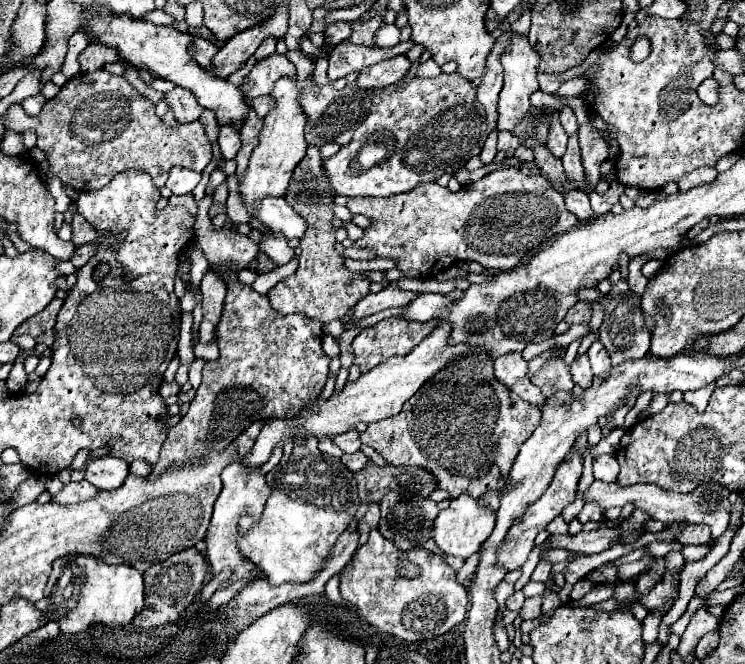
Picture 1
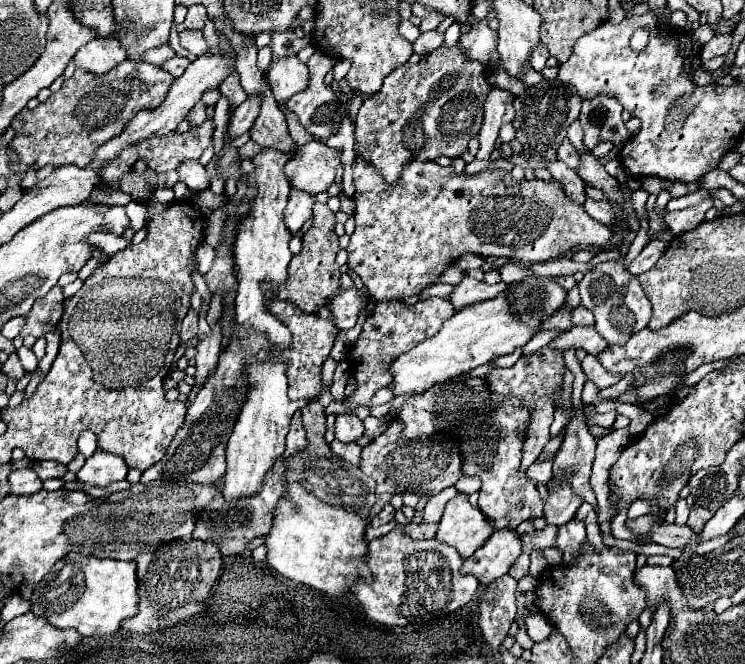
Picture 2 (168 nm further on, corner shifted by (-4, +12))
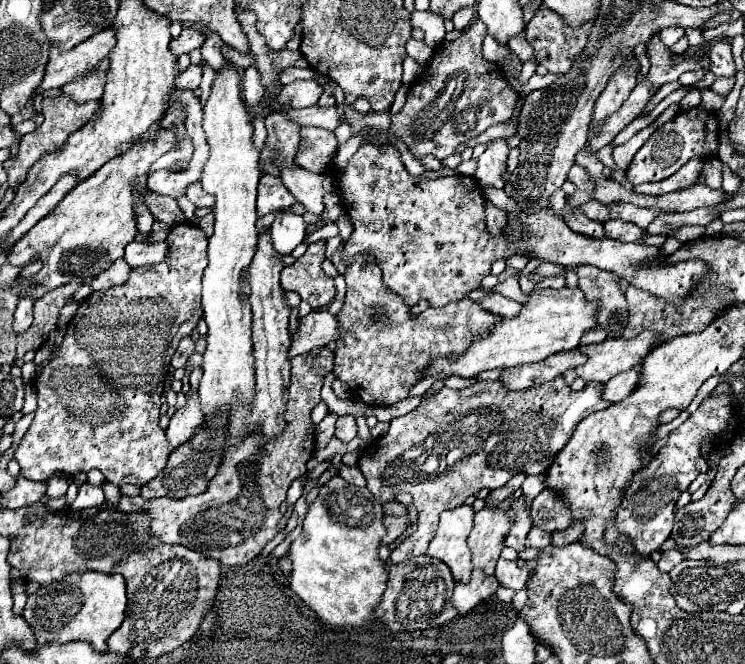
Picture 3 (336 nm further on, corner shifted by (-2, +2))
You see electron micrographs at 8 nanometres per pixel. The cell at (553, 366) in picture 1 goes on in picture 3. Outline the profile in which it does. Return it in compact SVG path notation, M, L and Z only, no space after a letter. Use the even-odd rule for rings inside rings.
M545 488L531 506L531 520L535 526L541 526L543 530L555 532L555 530L565 530L573 522L573 512L559 494L553 490Z

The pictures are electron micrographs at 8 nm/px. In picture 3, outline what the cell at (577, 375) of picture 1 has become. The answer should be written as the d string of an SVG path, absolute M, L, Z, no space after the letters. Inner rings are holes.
M637 366L637 370L627 370L627 372L621 372L621 374L613 376L609 382L603 384L601 398L609 400L609 402L619 402L619 400L627 398L627 394L631 394L637 386L639 372L641 372L641 368Z

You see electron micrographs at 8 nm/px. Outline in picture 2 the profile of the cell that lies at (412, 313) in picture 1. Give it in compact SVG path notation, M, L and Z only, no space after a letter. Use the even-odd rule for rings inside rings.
M463 278L463 280L455 286L455 292L449 296L449 300L451 300L453 306L459 310L459 308L471 306L471 304L483 302L483 300L487 300L487 298L495 298L497 294L503 292L503 288L507 288L505 282L485 284L485 282L475 280L475 278Z

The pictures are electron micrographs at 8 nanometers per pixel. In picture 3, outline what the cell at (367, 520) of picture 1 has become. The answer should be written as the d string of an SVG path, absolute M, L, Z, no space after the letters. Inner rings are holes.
M385 516L385 518L383 518L383 524L385 524L385 528L387 528L387 534L385 534L385 538L383 538L381 542L383 542L383 544L391 544L391 542L395 542L395 538L397 538L411 522L407 522L405 518Z

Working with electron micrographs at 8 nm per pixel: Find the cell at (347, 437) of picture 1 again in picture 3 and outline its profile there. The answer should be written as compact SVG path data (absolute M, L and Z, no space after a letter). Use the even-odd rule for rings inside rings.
M341 416L341 418L337 420L335 436L337 436L341 442L351 442L351 440L357 436L355 418L353 418L353 416Z

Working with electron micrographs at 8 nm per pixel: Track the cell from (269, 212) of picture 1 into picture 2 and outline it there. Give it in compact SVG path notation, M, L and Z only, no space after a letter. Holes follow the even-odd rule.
M293 190L289 194L289 202L287 202L285 214L283 214L285 216L285 226L287 226L289 232L293 232L293 234L299 232L301 226L313 216L313 212L311 212L313 202L315 202L315 198L305 194L305 192Z

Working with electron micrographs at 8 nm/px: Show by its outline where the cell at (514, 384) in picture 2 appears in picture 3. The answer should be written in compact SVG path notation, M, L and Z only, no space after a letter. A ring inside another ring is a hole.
M557 376L553 382L531 386L527 390L509 390L501 380L483 380L463 390L443 388L441 392L423 400L413 412L393 418L389 432L381 438L373 438L363 448L359 458L359 468L367 480L367 488L381 504L393 502L399 492L409 492L419 514L415 533L397 545L388 558L389 562L397 564L411 556L426 554L437 530L441 512L461 506L471 494L477 494L481 488L495 490L517 472L545 472L551 466L555 454L569 442L581 418L589 416L591 412L603 410L605 406L609 406L609 402L601 398L599 382L591 382L583 390L575 392L565 384L563 376Z

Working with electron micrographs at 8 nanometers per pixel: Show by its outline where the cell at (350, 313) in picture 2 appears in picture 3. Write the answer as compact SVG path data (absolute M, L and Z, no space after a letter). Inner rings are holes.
M321 310L311 312L299 320L299 332L293 336L291 358L299 354L307 354L313 348L327 346L329 342L339 340L339 320L335 314Z

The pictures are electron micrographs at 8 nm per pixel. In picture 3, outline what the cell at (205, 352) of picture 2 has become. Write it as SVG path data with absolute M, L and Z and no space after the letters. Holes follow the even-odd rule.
M187 392L187 402L183 408L179 408L173 416L171 416L171 424L167 428L167 438L171 448L177 448L179 444L187 442L195 428L201 424L201 420L205 420L205 416L201 414L201 400L197 392Z

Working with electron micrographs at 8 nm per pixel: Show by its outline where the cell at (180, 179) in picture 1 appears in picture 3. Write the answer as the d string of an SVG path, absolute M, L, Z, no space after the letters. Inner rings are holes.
M199 182L191 184L187 188L187 198L195 204L195 206L207 206L207 208L213 208L213 196L211 194L205 194L205 190L201 188Z

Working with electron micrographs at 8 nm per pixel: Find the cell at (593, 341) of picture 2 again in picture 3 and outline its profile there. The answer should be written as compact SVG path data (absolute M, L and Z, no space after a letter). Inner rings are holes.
M569 350L561 354L553 354L541 362L525 364L525 366L515 366L513 370L503 370L501 382L509 386L511 390L525 390L529 386L549 382L557 378L557 374L563 374L569 368L577 368L587 362L587 354L581 350Z

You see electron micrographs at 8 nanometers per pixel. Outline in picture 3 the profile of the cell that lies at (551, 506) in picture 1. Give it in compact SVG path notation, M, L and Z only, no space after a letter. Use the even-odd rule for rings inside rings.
M473 570L473 576L467 584L455 582L453 592L453 606L463 614L469 612L473 606L477 606L481 600L495 594L499 588L499 582L495 576L485 576L483 570Z

